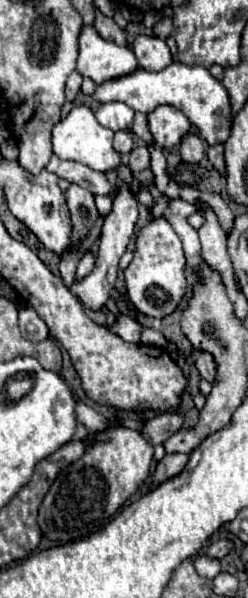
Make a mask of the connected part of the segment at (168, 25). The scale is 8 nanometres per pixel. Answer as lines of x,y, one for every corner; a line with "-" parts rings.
160,19
156,25
154,25
154,35
160,37
160,39
168,39
174,31
174,25
172,25
172,19

